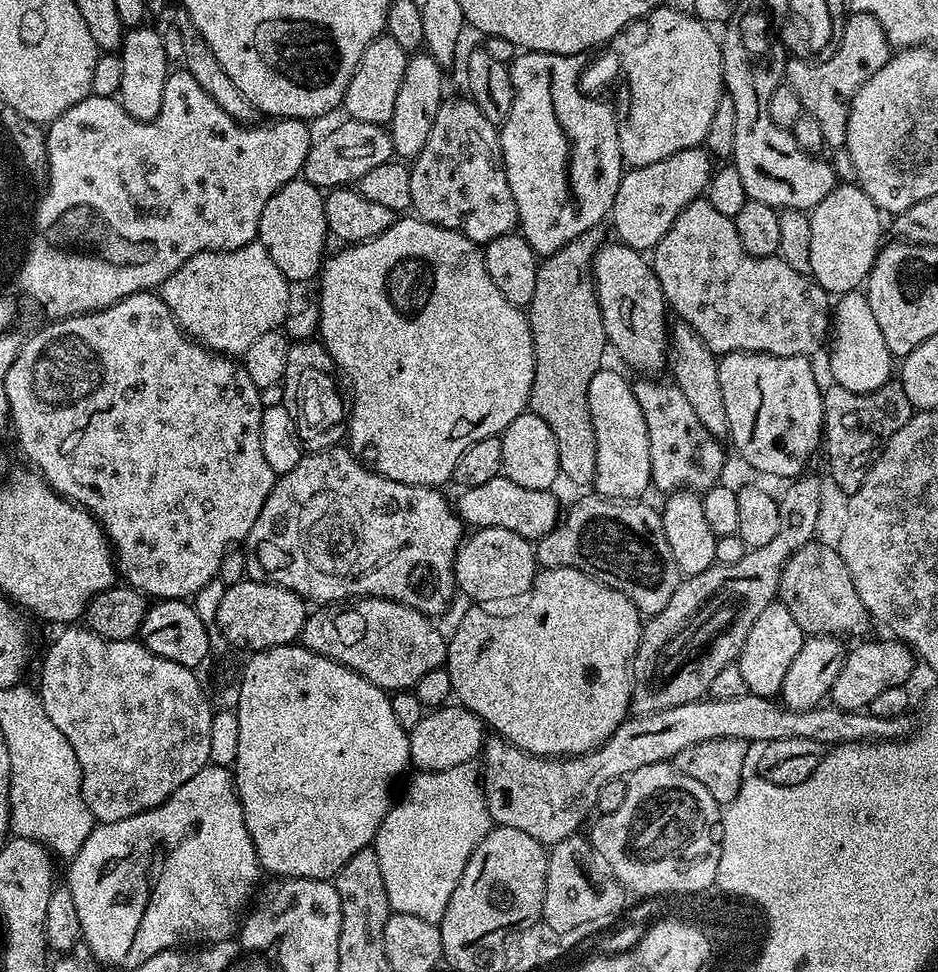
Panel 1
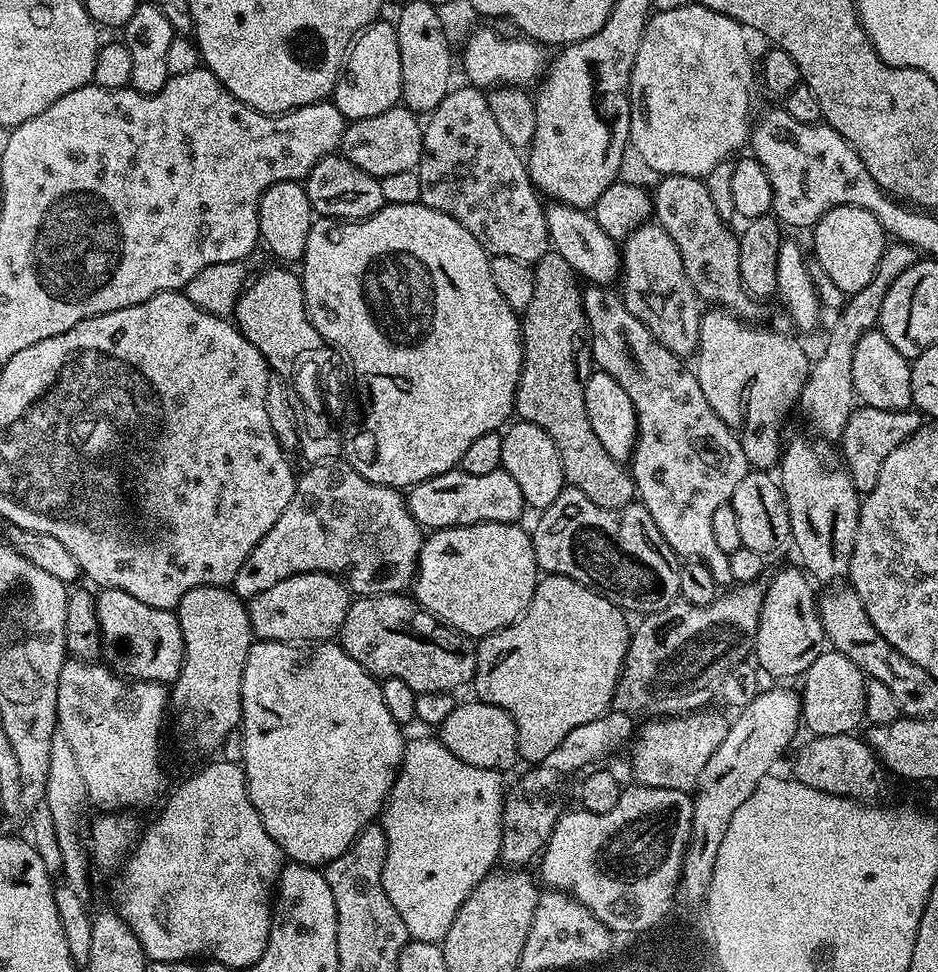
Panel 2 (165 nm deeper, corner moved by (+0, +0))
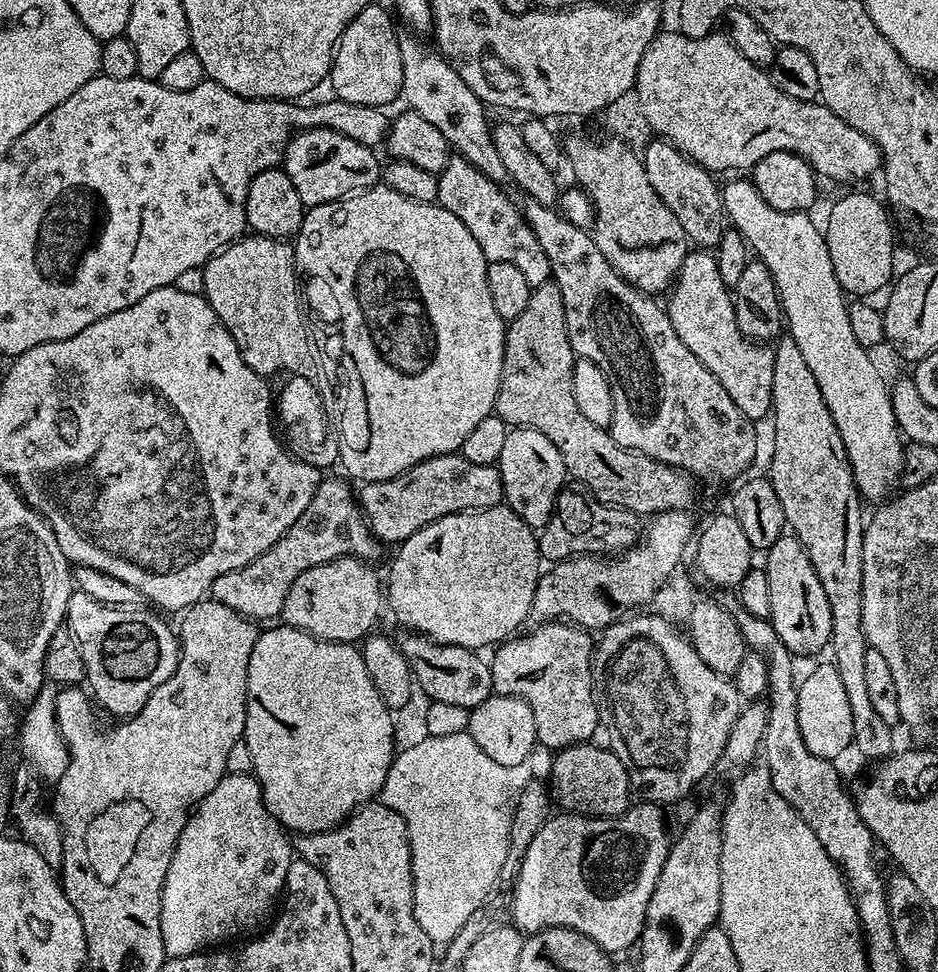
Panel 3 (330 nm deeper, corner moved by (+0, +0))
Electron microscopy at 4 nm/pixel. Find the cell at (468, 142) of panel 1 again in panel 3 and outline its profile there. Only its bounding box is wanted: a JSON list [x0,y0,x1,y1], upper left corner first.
[436,154,551,286]

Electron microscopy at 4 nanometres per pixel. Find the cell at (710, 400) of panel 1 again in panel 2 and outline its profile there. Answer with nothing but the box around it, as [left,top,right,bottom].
[622,224,702,358]

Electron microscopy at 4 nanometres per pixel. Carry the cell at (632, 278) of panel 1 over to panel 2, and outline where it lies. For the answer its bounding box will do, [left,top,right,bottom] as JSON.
[544,202,622,286]

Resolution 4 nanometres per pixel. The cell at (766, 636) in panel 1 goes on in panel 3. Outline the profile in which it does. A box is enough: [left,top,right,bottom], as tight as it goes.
[766,534,832,658]

